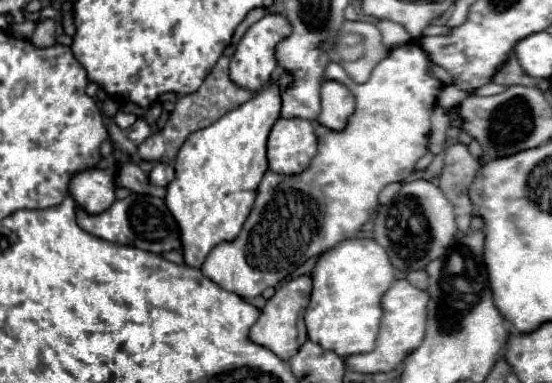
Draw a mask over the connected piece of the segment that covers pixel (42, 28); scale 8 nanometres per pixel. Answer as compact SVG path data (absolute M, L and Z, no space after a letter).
M44 19L44 21L38 21L36 23L36 29L34 29L34 35L32 35L32 43L34 45L54 45L56 43L56 35L58 35L58 23L54 19Z

